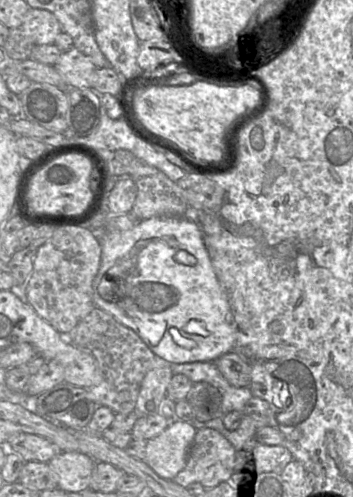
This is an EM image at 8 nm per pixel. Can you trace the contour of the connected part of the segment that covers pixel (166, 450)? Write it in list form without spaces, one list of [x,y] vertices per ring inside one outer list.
[[[170,420],[167,428],[147,441],[144,461],[160,477],[173,480],[184,469],[197,429],[184,420]]]

